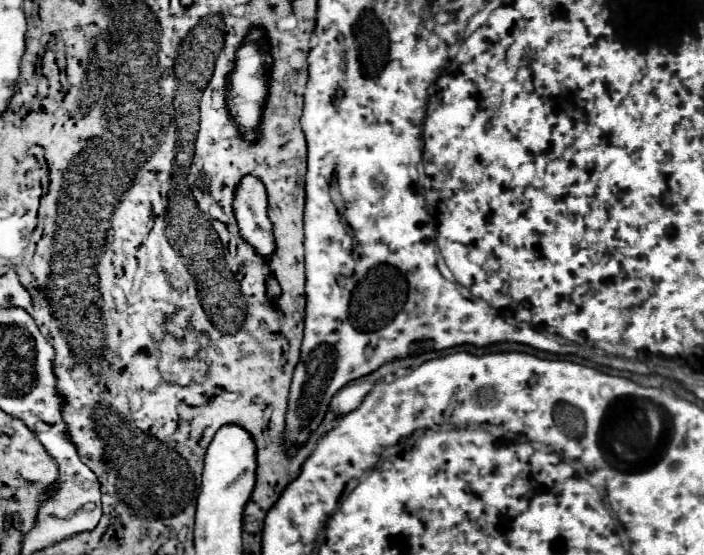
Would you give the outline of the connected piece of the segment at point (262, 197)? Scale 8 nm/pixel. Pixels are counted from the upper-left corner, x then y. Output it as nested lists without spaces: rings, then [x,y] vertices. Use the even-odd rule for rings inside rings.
[[[247,174],[239,180],[233,194],[233,212],[241,238],[253,246],[259,256],[271,258],[277,246],[267,214],[267,190],[257,176]]]

